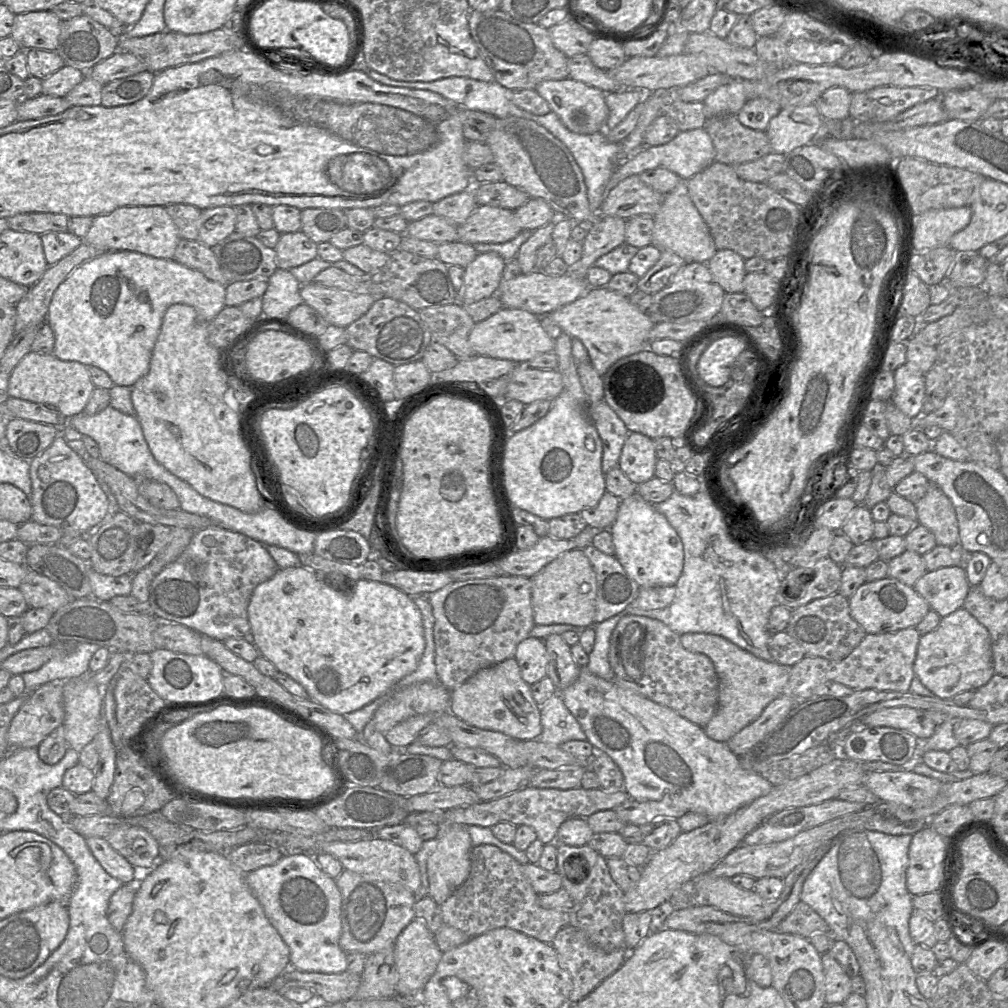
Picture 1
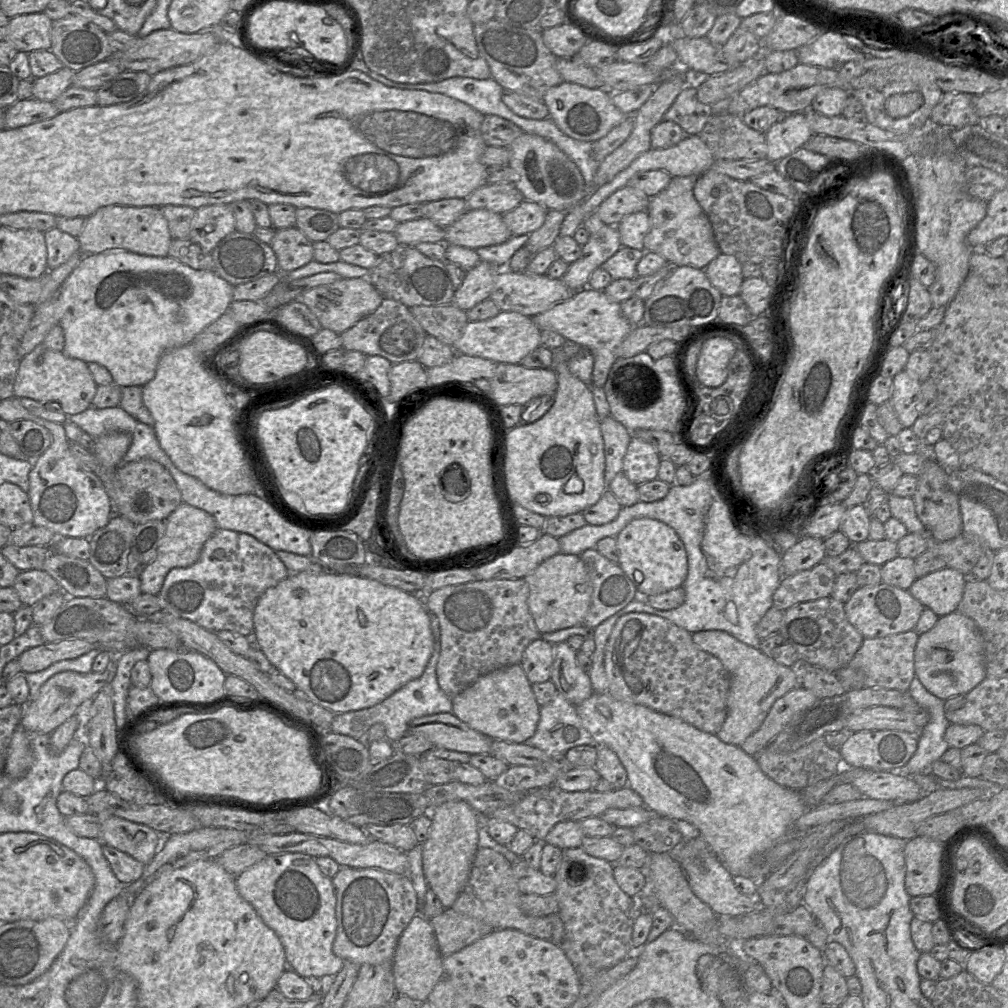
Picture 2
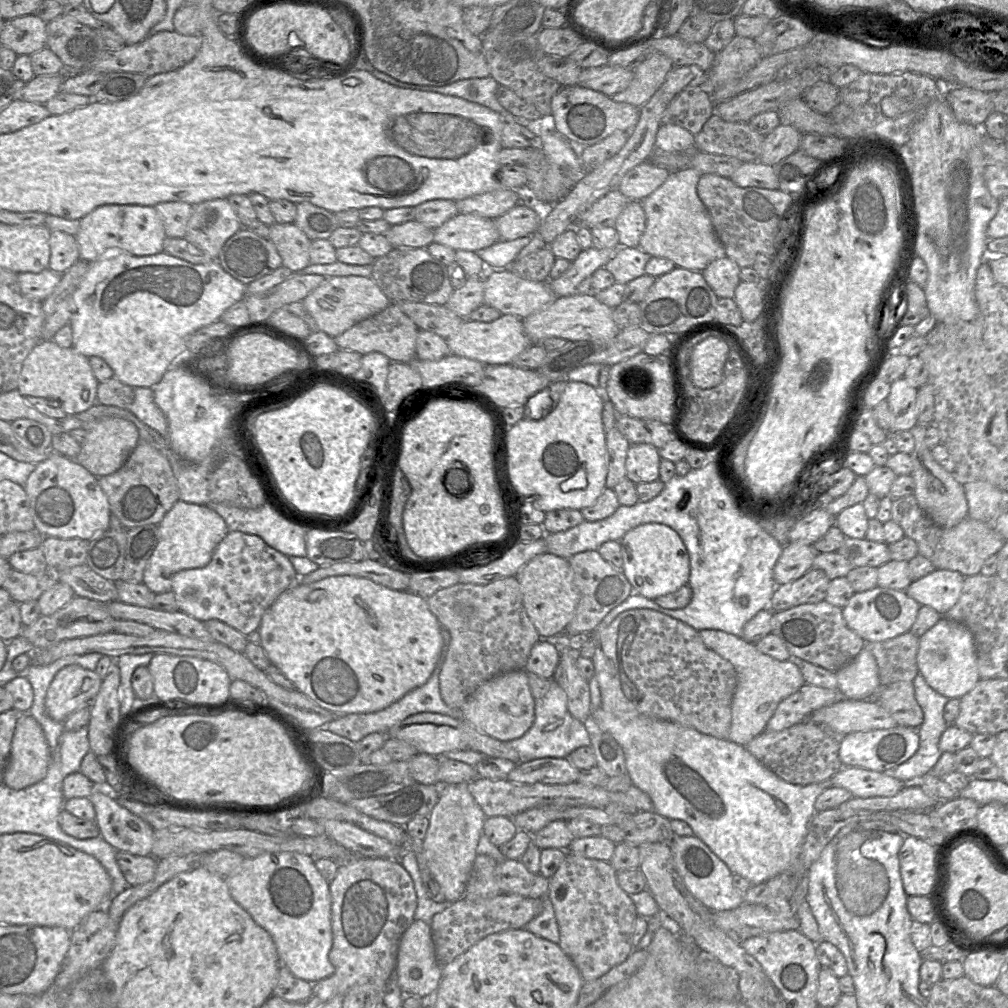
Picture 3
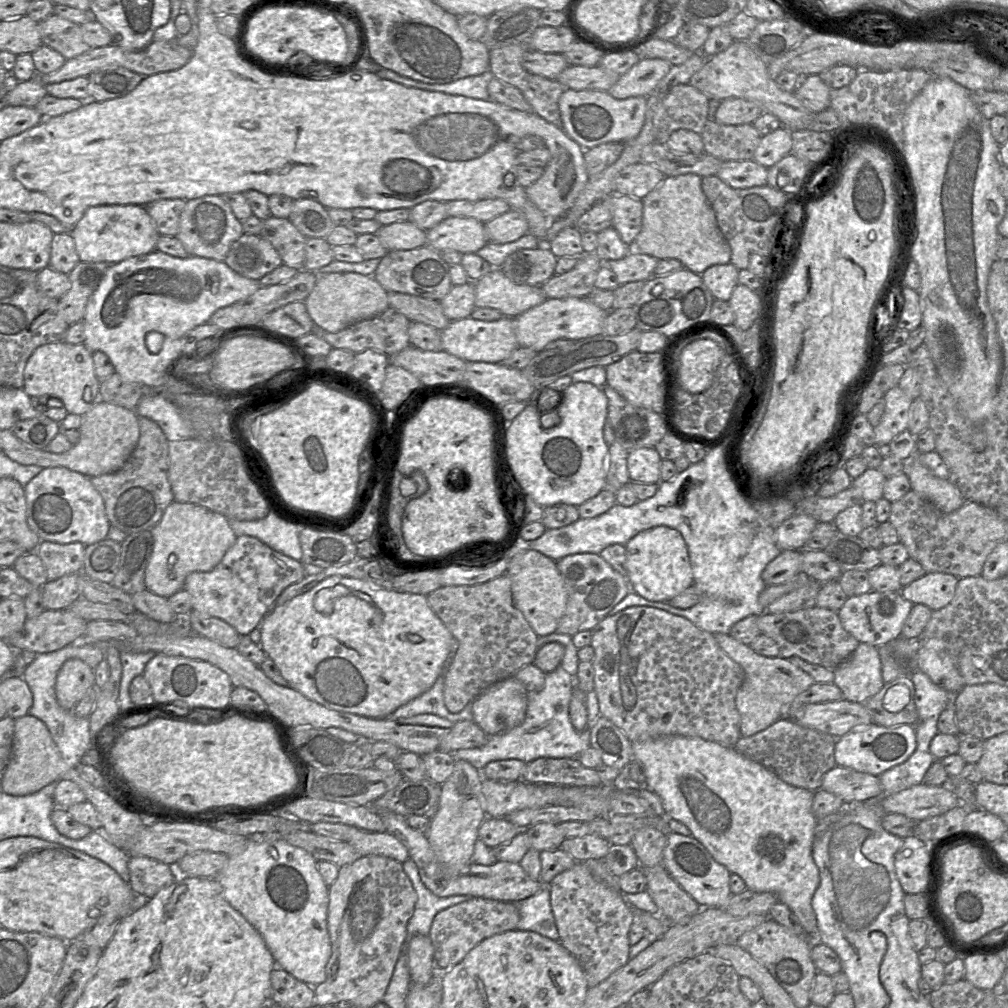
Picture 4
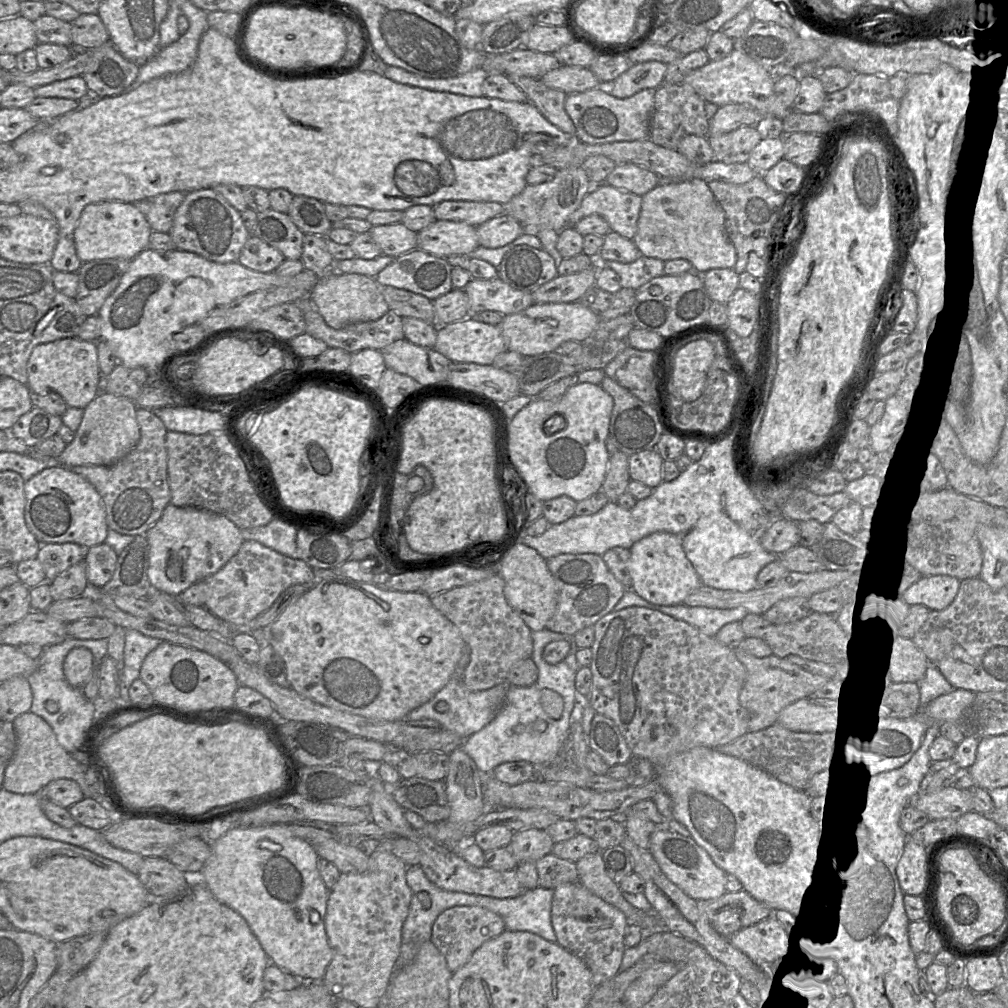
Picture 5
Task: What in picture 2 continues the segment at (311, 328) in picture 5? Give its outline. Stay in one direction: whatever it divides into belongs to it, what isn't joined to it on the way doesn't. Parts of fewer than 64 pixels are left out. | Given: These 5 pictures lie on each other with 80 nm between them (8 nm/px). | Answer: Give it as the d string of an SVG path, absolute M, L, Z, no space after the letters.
M384 298L375 312L358 321L340 336L341 348L345 351L358 351L366 356L381 356L392 364L398 364L418 360L427 334L407 306Z

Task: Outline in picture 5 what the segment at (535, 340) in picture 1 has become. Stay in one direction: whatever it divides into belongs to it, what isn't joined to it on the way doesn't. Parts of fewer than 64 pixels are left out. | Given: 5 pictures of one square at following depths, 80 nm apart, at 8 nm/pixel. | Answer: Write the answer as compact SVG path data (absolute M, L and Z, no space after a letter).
M468 316L438 326L434 349L451 362L492 365L495 357L507 348L500 326Z

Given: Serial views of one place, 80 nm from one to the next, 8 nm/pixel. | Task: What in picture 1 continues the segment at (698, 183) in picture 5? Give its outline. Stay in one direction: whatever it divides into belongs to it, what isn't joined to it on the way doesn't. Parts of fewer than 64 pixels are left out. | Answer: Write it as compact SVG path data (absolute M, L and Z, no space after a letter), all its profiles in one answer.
M682 181L665 195L661 208L653 219L652 245L661 250L670 250L676 253L686 263L707 263L716 253L717 248L709 227L691 200L686 181Z

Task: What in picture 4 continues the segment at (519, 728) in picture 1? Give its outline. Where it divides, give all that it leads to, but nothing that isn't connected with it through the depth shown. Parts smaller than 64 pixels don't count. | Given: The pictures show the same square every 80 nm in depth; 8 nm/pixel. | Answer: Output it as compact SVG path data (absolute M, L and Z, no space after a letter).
M515 676L496 682L471 702L473 722L487 735L510 731L525 719L527 694Z

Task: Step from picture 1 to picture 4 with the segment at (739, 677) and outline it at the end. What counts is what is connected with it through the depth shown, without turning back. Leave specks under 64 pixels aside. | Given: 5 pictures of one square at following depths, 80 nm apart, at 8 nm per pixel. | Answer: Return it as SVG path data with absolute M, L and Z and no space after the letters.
M716 633L714 637L721 649L745 672L744 681L735 698L736 708L741 717L741 737L752 736L783 718L796 696L816 683L808 673L788 659L762 656L729 634Z

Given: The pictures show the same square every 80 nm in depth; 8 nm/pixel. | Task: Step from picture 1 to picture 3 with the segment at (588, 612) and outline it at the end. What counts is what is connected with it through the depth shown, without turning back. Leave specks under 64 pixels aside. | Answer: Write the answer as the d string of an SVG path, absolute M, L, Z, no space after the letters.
M548 552L539 554L526 563L515 577L521 587L524 609L539 635L549 637L564 632L579 602L579 591L568 560Z

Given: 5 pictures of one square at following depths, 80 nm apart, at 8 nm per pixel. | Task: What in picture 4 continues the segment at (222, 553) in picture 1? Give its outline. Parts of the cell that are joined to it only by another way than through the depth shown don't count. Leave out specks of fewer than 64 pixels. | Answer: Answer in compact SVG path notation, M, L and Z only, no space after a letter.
M239 536L212 571L189 574L183 589L191 595L192 609L227 622L243 636L259 627L280 594L304 577L301 561L271 549L255 537Z

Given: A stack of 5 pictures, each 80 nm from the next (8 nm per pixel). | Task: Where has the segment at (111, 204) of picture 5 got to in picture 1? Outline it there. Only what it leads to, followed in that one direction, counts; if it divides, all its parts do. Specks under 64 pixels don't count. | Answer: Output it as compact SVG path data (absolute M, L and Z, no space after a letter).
M134 206L120 207L107 215L94 217L83 242L96 248L101 253L134 251L156 258L172 260L180 242L180 237L166 207Z

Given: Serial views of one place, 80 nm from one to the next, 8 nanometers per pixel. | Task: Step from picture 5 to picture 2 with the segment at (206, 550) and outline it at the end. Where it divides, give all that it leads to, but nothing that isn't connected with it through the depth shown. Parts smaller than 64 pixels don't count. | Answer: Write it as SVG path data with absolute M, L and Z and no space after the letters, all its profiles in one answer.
M181 503L166 519L166 531L153 561L144 569L139 580L143 594L158 595L164 580L173 568L187 568L196 563L205 542L218 529L215 518L204 510Z

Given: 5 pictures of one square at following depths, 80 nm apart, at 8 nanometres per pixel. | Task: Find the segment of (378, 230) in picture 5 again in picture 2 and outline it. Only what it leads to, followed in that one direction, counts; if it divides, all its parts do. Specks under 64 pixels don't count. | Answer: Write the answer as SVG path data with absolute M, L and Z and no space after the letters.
M420 217L399 223L394 231L401 245L415 246L423 242L444 242L445 228Z

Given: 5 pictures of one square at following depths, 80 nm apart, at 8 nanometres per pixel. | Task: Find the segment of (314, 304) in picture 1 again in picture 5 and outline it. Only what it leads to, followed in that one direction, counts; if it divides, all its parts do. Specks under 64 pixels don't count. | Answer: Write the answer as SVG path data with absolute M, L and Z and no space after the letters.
M327 272L320 276L318 283L309 293L310 299L328 326L340 329L358 322L375 321L390 309L375 278L355 273Z

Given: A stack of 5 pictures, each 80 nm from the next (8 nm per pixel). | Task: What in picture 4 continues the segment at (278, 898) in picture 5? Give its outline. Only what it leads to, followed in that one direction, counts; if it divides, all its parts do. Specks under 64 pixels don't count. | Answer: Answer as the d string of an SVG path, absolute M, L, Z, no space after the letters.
M253 833L252 835L247 836L250 837L247 849L241 854L229 856L227 865L214 878L217 879L217 881L222 886L224 897L228 903L236 910L238 910L261 934L274 960L276 961L277 966L283 968L298 980L303 981L310 986L316 986L326 980L326 966L332 954L327 920L329 906L329 887L326 885L323 877L321 876L317 868L317 861L313 855L302 848L289 844L280 837L282 836L281 834Z

